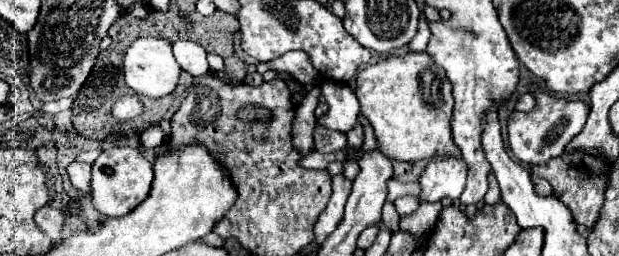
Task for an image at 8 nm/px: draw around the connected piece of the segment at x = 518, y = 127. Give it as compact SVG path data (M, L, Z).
M536 90L534 98L536 98L536 106L532 112L514 112L508 122L510 148L514 156L520 158L526 166L542 164L562 154L566 144L584 128L586 118L588 118L588 104L580 100L554 98L546 90Z

